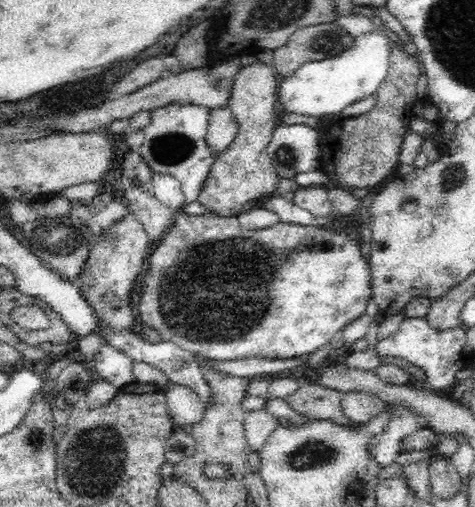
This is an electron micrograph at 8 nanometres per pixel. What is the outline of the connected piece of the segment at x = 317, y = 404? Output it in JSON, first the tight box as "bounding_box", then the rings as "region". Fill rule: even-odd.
{"bounding_box":[285,384,353,426],"region":[[[307,384],[295,390],[291,396],[285,398],[285,402],[301,416],[307,416],[309,420],[333,420],[339,426],[351,426],[353,420],[349,420],[343,414],[341,408],[343,394],[337,390],[329,390],[317,384]]]}

